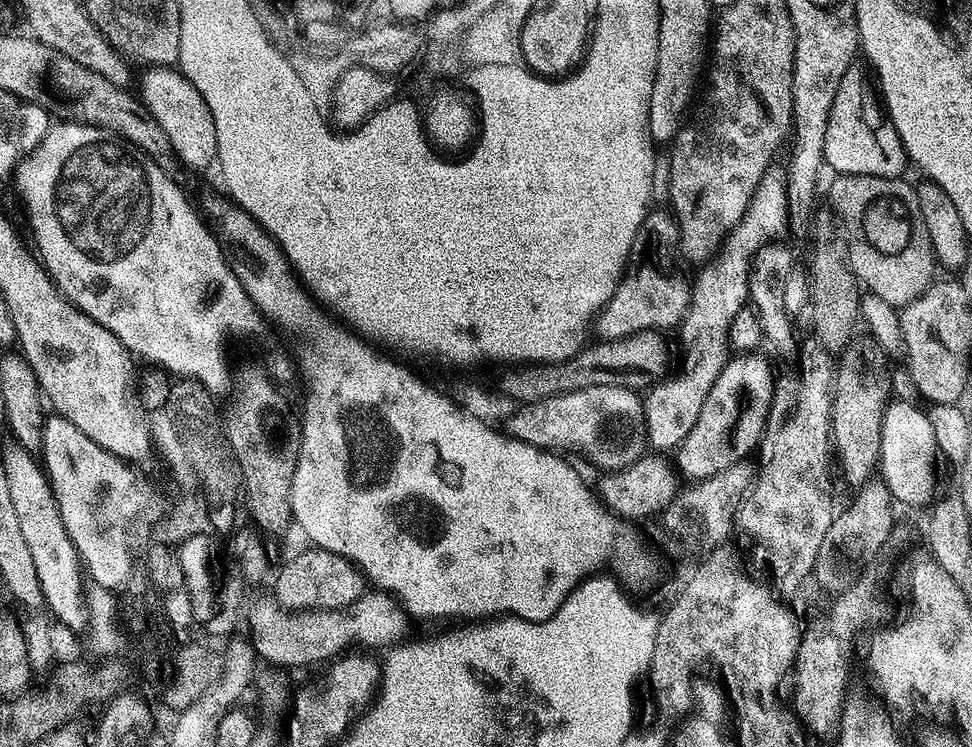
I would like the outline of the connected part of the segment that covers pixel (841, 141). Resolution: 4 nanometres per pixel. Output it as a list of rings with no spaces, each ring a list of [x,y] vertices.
[[[854,62],[846,70],[846,74],[842,74],[842,82],[838,82],[838,94],[834,94],[834,106],[826,128],[824,163],[829,169],[833,168],[833,173],[896,178],[903,173],[900,171],[904,167],[909,167],[909,158],[896,131],[887,123],[880,124],[880,116],[882,120],[877,93],[873,85],[872,88],[868,85],[859,63]]]

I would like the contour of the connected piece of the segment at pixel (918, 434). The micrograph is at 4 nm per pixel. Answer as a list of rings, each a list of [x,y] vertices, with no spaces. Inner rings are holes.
[[[904,400],[897,404],[889,403],[884,409],[878,472],[889,488],[893,501],[900,503],[901,500],[914,506],[927,505],[933,499],[932,491],[936,488],[936,458],[938,449],[928,412],[919,412]]]

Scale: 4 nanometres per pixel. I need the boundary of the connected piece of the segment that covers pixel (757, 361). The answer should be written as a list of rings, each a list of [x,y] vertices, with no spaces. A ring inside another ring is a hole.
[[[738,354],[729,359],[722,374],[718,374],[718,382],[710,386],[694,430],[686,434],[674,452],[674,464],[681,477],[689,476],[687,479],[692,482],[710,480],[747,461],[748,455],[757,451],[771,406],[774,371],[766,357],[756,355],[760,354]]]

